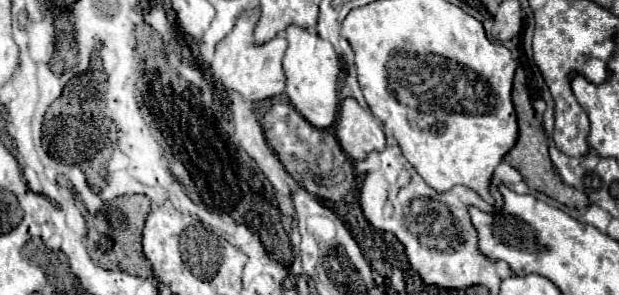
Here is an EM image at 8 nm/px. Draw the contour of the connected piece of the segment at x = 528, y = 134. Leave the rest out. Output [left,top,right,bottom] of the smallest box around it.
[504,69,590,209]

